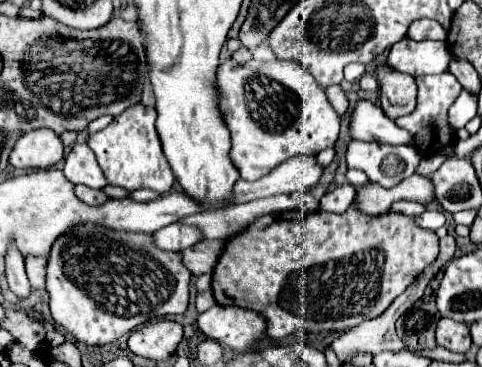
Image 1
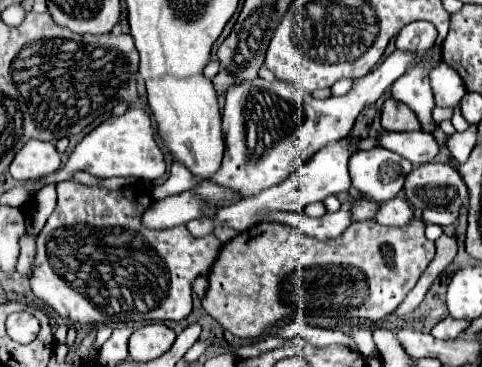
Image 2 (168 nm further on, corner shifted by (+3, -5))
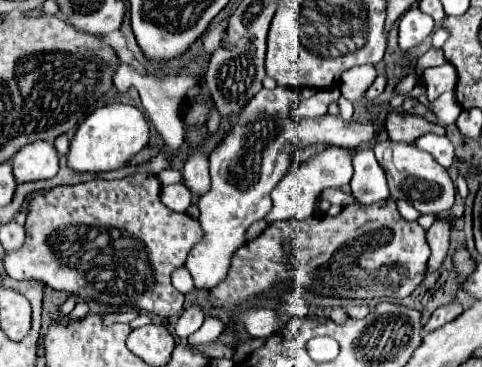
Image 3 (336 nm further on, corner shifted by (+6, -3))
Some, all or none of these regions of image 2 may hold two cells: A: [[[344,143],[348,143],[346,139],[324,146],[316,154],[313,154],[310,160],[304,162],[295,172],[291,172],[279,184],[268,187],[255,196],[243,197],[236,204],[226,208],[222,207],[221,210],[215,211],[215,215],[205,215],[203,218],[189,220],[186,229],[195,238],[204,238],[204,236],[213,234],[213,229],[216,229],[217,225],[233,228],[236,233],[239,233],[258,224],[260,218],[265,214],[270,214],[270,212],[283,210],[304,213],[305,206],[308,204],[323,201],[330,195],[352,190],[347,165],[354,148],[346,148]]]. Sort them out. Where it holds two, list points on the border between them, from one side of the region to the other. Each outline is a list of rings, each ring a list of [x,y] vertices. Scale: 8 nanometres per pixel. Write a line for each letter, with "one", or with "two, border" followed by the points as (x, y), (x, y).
A: one

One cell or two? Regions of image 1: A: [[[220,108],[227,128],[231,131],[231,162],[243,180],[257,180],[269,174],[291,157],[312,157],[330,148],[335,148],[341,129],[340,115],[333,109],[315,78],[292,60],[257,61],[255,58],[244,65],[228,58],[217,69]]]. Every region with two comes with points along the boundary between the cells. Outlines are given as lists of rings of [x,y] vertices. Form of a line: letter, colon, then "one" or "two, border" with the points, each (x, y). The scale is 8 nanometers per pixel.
A: one

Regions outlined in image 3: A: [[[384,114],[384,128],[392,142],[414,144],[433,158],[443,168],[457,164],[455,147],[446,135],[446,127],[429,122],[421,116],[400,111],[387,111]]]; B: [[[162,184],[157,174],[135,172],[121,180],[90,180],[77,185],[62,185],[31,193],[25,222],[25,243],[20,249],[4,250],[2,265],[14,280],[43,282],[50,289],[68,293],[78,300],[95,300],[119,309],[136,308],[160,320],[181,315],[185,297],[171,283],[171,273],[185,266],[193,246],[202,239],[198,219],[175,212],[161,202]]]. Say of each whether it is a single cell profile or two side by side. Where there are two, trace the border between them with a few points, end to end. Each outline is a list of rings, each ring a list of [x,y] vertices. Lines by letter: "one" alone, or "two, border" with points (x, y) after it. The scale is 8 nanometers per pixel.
A: two, border (446, 135), (429, 132), (421, 135), (414, 143)
B: one

